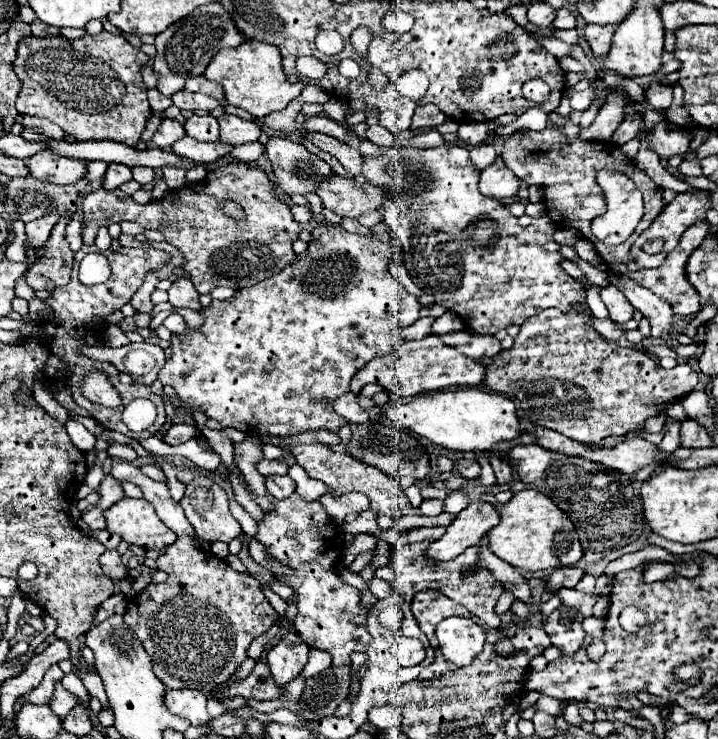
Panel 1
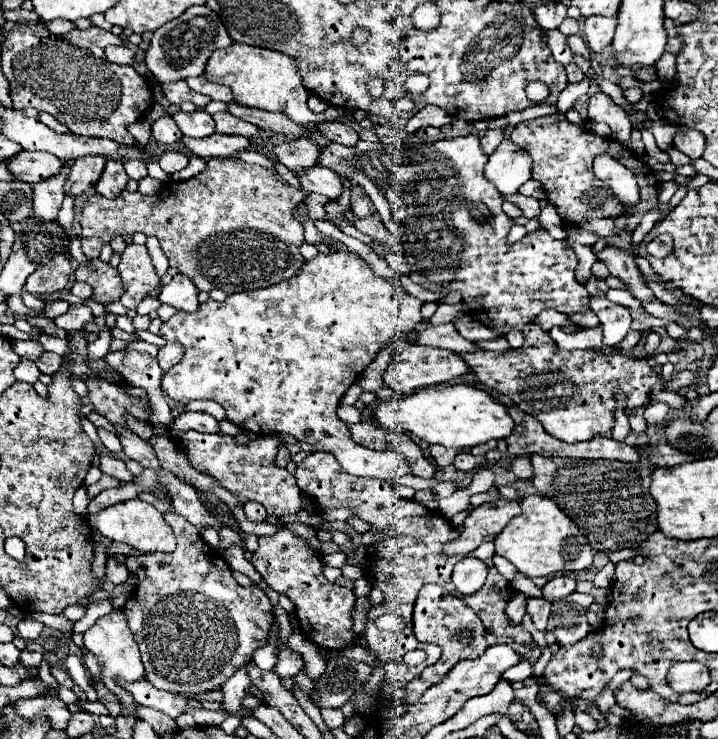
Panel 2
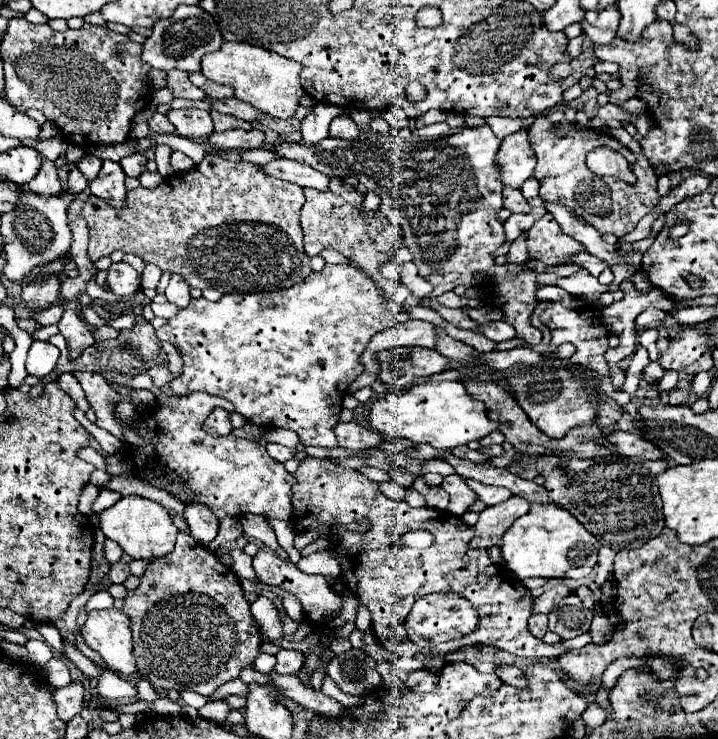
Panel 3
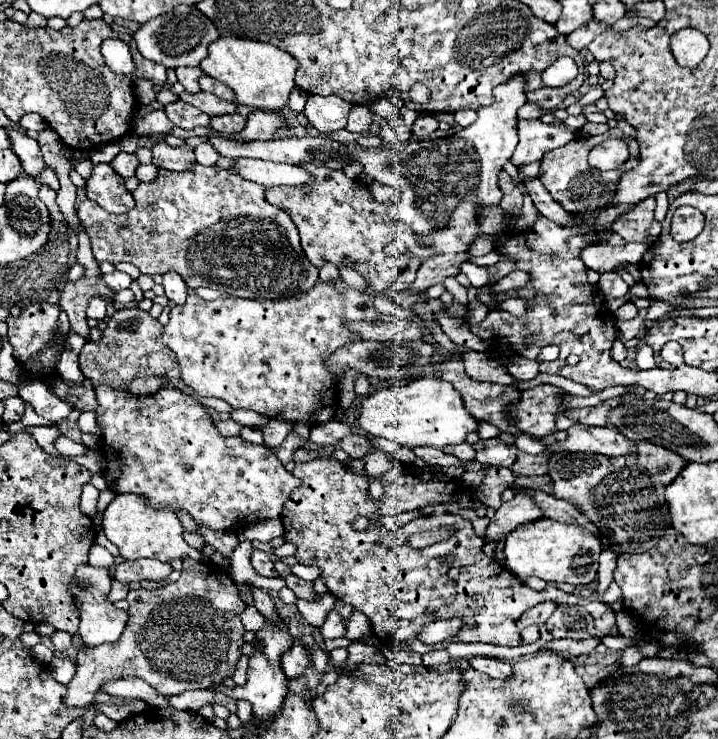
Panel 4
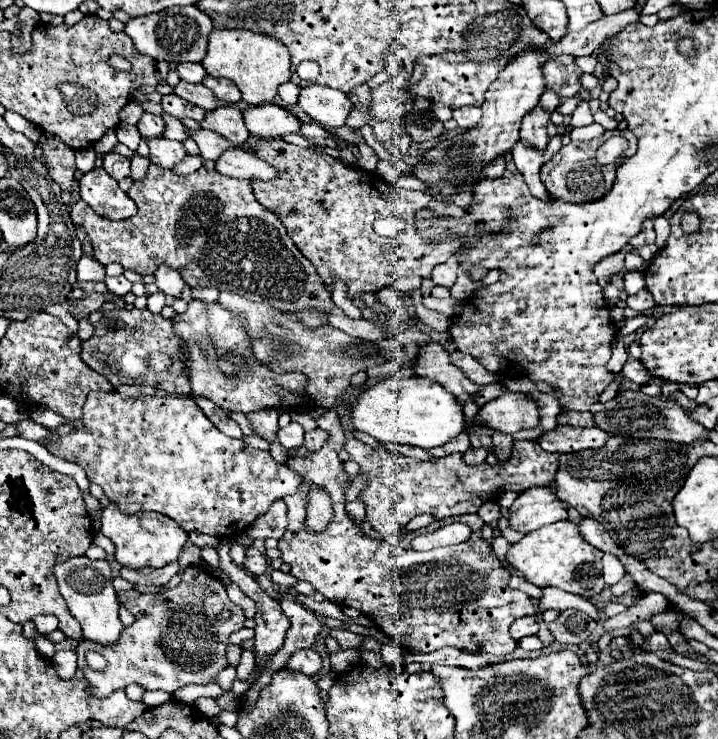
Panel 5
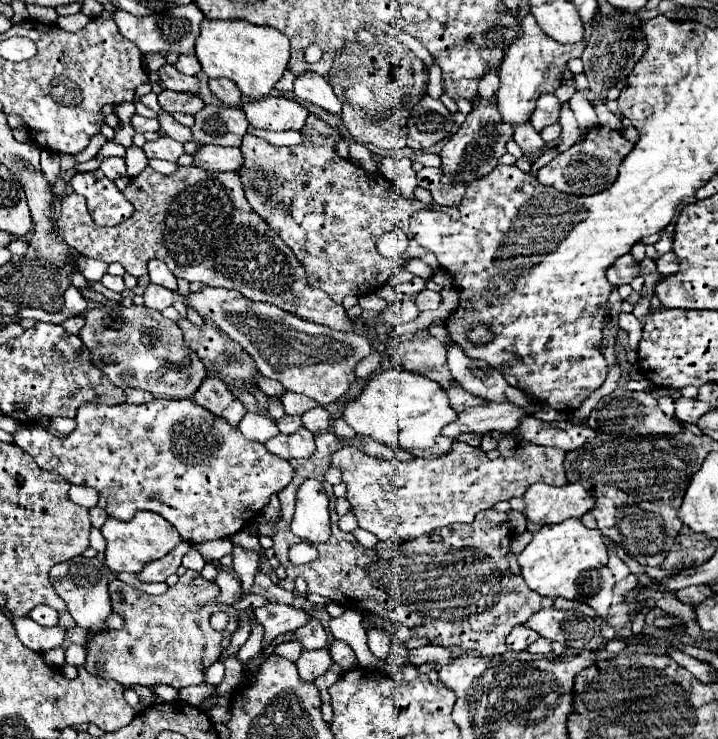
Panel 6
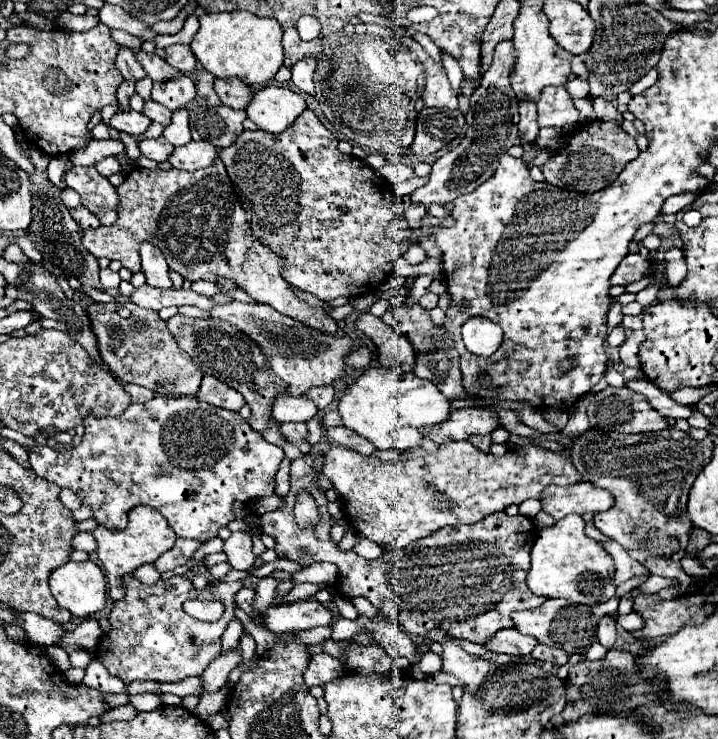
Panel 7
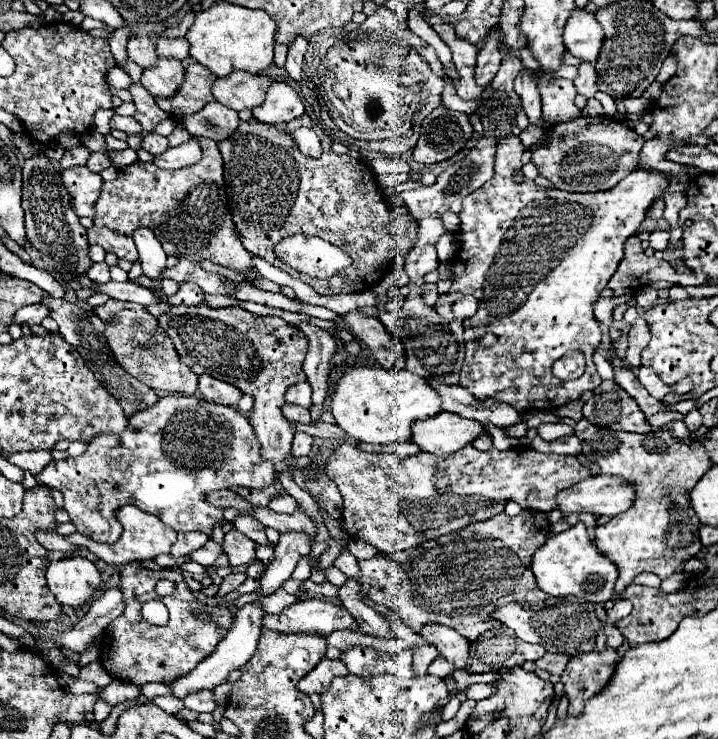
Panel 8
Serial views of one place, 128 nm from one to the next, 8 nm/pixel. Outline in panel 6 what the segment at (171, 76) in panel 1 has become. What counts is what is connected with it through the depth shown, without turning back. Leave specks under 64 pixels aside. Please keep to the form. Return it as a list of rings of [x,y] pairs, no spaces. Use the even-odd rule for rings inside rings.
[[[192,2],[186,6],[176,6],[170,12],[162,12],[162,14],[152,14],[152,16],[144,16],[144,18],[136,18],[124,10],[116,10],[114,12],[114,22],[118,26],[118,30],[122,32],[122,36],[126,36],[128,40],[132,40],[142,54],[162,54],[166,56],[168,52],[174,54],[194,54],[194,46],[196,46],[196,38],[200,36],[200,24],[204,20],[202,10]]]

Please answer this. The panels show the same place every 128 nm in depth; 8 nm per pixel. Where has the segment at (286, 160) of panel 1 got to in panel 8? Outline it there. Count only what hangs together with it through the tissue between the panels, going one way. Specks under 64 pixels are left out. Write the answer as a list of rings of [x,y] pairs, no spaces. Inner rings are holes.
[[[296,38],[294,44],[288,48],[288,60],[286,60],[286,72],[292,80],[300,82],[302,80],[302,66],[304,66],[304,54],[308,48],[308,40]]]

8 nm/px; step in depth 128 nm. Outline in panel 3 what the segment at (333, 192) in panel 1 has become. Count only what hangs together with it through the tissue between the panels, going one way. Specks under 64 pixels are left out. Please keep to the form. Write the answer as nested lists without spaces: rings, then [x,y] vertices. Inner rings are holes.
[[[278,158],[278,160],[272,160],[266,166],[262,166],[262,170],[280,178],[280,180],[298,184],[302,188],[314,188],[314,190],[320,190],[320,192],[328,192],[330,178],[326,174],[314,170],[312,166],[304,164],[304,162],[300,164],[298,160]]]

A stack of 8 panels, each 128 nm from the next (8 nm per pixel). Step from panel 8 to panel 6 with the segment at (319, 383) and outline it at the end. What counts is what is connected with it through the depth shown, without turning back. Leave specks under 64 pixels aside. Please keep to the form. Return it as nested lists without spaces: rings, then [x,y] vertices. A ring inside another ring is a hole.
[[[146,166],[124,188],[124,196],[132,202],[134,214],[118,226],[104,228],[88,214],[84,196],[72,192],[62,202],[56,230],[80,254],[104,260],[106,264],[120,262],[136,278],[148,272],[148,260],[158,258],[166,262],[176,278],[238,290],[248,300],[274,304],[304,320],[326,324],[340,332],[354,332],[346,310],[332,302],[326,292],[308,284],[296,254],[250,208],[236,172],[208,172],[198,166],[182,166],[166,176]],[[284,394],[282,396],[282,404],[284,404],[286,414],[294,414],[294,416],[302,416],[306,410],[316,406],[314,400],[306,398],[302,394]]]

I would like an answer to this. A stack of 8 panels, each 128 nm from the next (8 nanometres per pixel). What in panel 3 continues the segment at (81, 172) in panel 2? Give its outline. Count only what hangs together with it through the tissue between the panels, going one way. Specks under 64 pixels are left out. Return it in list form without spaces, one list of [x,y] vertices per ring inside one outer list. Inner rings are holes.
[[[86,154],[86,156],[78,162],[76,168],[86,176],[86,180],[94,180],[94,178],[98,176],[100,168],[102,168],[102,160],[96,158],[96,156],[92,156],[92,154]]]

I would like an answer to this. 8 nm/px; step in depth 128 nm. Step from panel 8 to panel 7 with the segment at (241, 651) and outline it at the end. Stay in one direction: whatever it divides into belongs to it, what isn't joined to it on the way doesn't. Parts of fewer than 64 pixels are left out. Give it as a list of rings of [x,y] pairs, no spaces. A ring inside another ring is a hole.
[[[266,576],[258,582],[256,586],[256,598],[254,598],[254,608],[258,612],[258,618],[262,620],[262,612],[264,608],[268,608],[272,602],[274,602],[274,596],[276,596],[276,586],[278,586],[278,580],[274,580],[272,576]]]

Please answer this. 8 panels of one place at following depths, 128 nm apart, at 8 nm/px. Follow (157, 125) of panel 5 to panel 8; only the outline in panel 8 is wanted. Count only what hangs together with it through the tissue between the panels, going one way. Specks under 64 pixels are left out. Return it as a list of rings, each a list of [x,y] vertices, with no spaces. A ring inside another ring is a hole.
[[[114,114],[114,118],[110,120],[110,126],[112,128],[118,128],[118,130],[124,130],[124,132],[128,132],[128,134],[140,134],[142,132],[142,126],[140,126],[140,122],[134,118],[134,116],[118,116],[118,114]]]

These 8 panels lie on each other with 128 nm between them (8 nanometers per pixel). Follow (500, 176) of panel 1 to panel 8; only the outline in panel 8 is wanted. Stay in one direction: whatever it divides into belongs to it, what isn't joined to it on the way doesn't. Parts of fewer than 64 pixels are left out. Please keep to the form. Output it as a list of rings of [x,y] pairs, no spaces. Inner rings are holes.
[[[556,80],[556,84],[538,84],[542,96],[542,114],[544,122],[550,126],[576,120],[582,116],[580,108],[574,104],[576,88],[570,80]]]

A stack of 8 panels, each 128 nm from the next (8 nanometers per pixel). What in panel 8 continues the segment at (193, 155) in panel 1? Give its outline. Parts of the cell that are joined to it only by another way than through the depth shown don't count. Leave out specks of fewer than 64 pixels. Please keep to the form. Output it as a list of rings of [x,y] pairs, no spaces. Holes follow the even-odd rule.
[[[274,82],[268,88],[264,104],[252,108],[252,114],[256,120],[264,124],[280,124],[290,122],[304,114],[304,104],[296,90],[286,82]]]

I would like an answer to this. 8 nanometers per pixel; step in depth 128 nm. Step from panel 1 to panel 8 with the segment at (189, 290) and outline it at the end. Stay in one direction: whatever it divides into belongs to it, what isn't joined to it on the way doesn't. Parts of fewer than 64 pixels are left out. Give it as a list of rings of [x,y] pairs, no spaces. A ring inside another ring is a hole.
[[[136,230],[134,236],[138,254],[140,254],[140,264],[144,270],[144,276],[148,276],[154,282],[154,288],[160,292],[162,286],[162,270],[166,268],[166,252],[162,250],[160,242],[156,240],[152,230]]]

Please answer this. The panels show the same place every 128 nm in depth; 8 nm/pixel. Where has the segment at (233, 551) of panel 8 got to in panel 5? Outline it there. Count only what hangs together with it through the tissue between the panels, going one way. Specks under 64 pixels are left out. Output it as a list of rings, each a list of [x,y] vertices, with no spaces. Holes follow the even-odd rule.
[[[250,546],[246,550],[246,562],[244,568],[252,574],[252,576],[260,576],[266,572],[266,556],[262,552],[258,552],[254,546]]]

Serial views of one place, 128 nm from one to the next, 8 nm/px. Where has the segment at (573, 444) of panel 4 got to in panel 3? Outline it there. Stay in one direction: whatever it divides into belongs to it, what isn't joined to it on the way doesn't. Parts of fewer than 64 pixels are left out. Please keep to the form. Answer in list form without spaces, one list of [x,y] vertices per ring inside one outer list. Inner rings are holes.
[[[608,432],[606,438],[610,444],[616,446],[616,452],[622,456],[636,456],[640,460],[662,460],[662,458],[666,458],[658,446],[644,440],[642,436],[636,436],[630,432]]]

